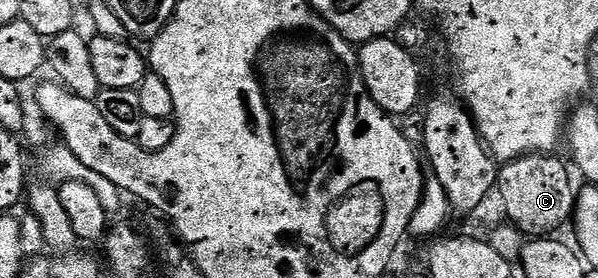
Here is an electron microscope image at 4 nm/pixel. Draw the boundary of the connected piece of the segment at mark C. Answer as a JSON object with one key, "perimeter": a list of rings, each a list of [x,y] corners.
{"perimeter":[[[552,153],[525,154],[504,163],[497,172],[496,197],[501,197],[508,225],[513,226],[523,236],[541,240],[553,236],[557,229],[574,217],[575,194],[571,190],[569,176],[571,170]]]}

